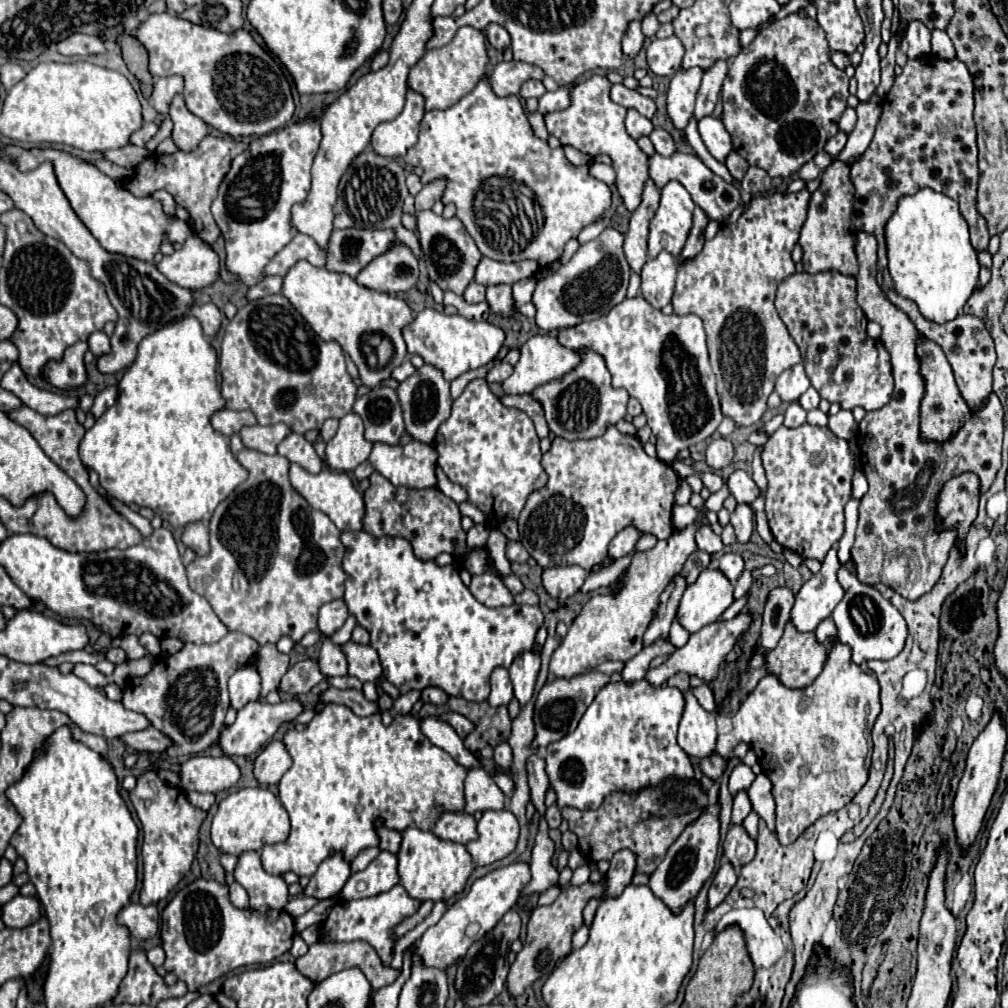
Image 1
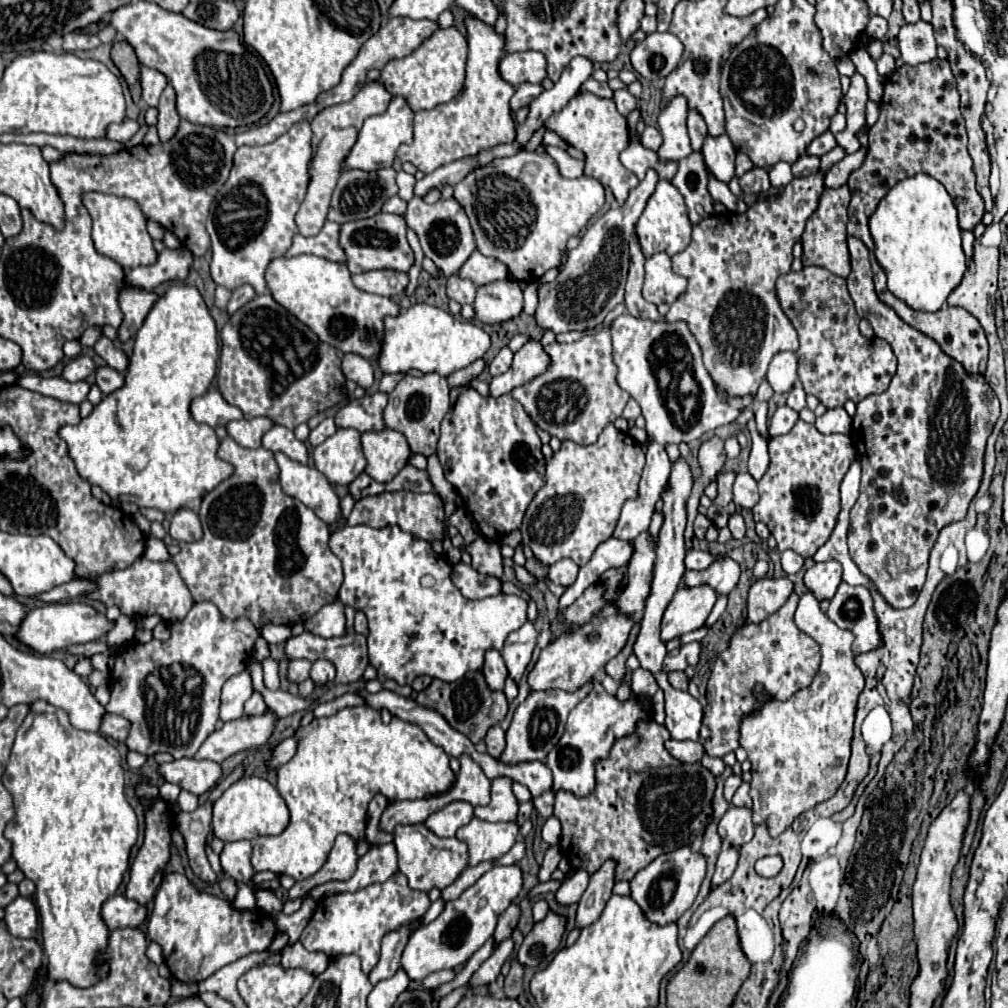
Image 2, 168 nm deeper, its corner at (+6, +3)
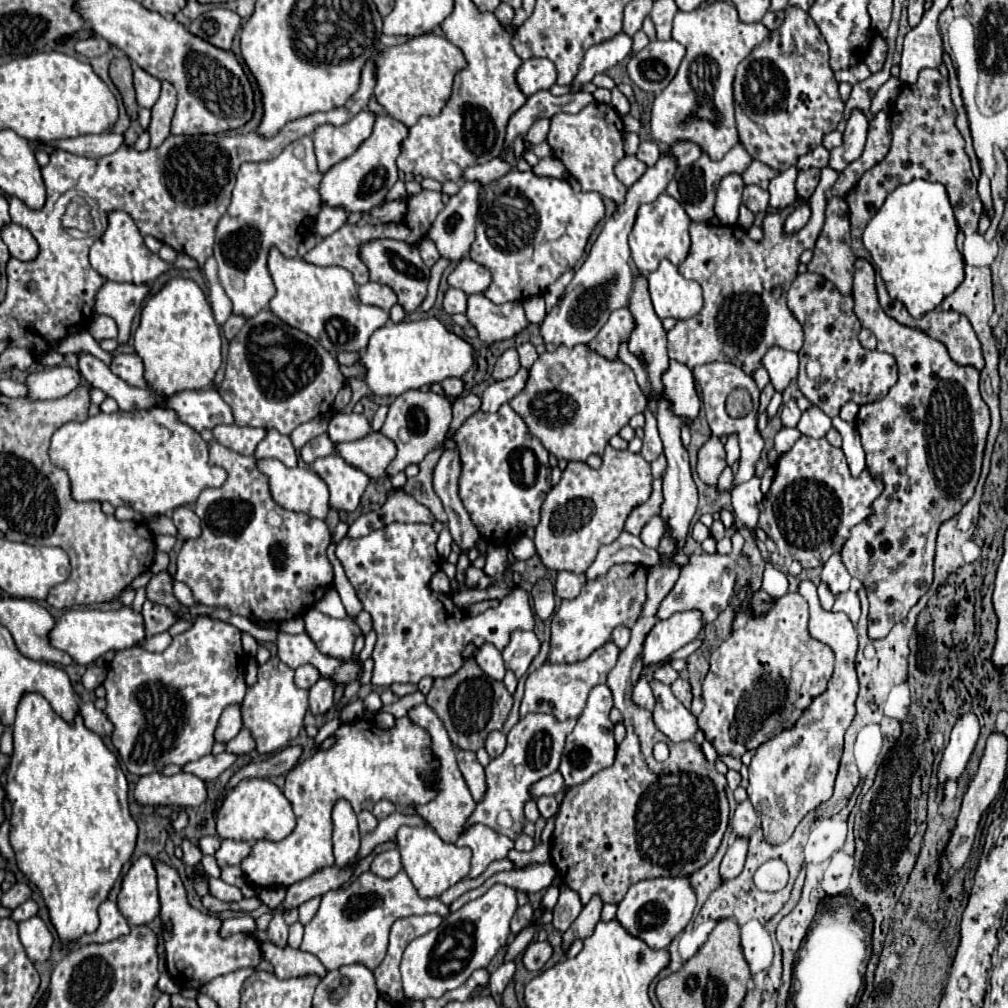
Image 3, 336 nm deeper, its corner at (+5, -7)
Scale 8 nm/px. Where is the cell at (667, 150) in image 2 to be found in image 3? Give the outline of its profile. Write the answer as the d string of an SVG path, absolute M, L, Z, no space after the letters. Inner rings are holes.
M661 155L661 159L653 167L647 167L647 171L641 175L641 179L635 181L627 189L625 201L621 205L617 205L617 211L605 221L603 231L597 237L597 241L593 243L589 257L577 269L573 281L567 285L559 305L541 323L541 335L543 335L545 343L567 345L567 347L575 347L579 343L589 343L591 339L595 339L599 329L607 323L611 311L625 307L629 303L629 295L633 289L633 273L629 267L631 249L627 245L629 231L635 223L637 209L643 203L653 203L665 191L675 169L677 169L675 159L669 155ZM599 299L601 299L601 305L599 305Z

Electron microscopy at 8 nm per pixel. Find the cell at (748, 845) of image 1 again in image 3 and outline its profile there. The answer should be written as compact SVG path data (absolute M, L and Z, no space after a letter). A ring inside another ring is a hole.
M745 799L735 809L735 815L733 815L733 831L739 837L749 837L751 831L755 829L755 825L759 825L759 817L757 817L751 801Z

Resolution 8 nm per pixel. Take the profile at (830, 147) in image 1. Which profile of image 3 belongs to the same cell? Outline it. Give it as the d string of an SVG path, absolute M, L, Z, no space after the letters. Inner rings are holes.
M815 147L813 151L809 151L807 155L801 155L797 161L797 169L809 169L809 167L817 167L823 169L829 163L829 151L825 147Z

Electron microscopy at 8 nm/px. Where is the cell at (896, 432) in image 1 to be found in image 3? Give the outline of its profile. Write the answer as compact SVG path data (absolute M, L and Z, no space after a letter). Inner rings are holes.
M857 259L855 261L855 285L853 285L853 299L855 299L855 315L859 317L861 325L869 331L875 333L877 337L877 349L879 351L885 351L885 353L891 353L897 361L897 367L899 367L899 379L897 383L891 387L891 391L879 399L879 401L873 401L873 403L865 403L859 407L859 413L857 413L857 431L861 435L861 445L865 449L865 455L867 455L867 469L873 473L873 475L881 475L883 481L885 481L885 493L879 495L879 499L873 503L873 509L875 513L871 517L867 517L863 523L855 525L851 529L851 537L847 539L847 543L843 545L841 549L841 559L847 567L847 571L851 573L851 577L857 577L859 581L863 581L863 587L867 591L867 597L869 597L869 627L867 627L867 635L869 639L883 639L891 627L899 621L903 621L909 613L909 609L919 601L919 597L923 593L929 591L931 583L933 583L933 555L935 555L935 537L937 537L937 529L939 525L945 521L945 519L951 519L953 515L957 515L961 511L961 507L973 497L973 491L975 491L975 485L977 485L977 479L979 479L979 473L981 473L981 459L983 459L983 449L985 449L985 437L987 437L987 431L989 431L989 409L987 405L983 403L981 395L979 395L979 371L971 365L957 365L949 353L947 353L947 347L929 337L927 333L919 331L919 329L913 329L913 327L907 327L907 325L901 325L897 323L893 317L889 317L879 301L877 301L877 291L875 291L875 271L873 271L873 265L865 259Z

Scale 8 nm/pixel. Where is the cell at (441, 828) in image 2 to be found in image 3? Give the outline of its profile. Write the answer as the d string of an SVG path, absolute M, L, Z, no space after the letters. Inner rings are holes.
M421 703L421 705L413 707L413 709L407 713L407 717L409 717L417 727L423 727L423 729L427 731L427 735L431 737L431 745L429 745L431 757L439 763L433 771L421 775L423 783L425 783L427 787L433 787L433 789L437 791L435 799L429 801L429 803L425 803L425 805L413 805L413 807L415 807L415 811L417 811L421 817L425 817L425 819L429 821L429 825L439 833L439 837L441 837L443 841L453 843L453 841L461 835L463 825L465 825L465 819L473 813L473 809L475 809L475 799L471 797L469 787L467 787L467 783L465 783L465 779L463 779L463 775L461 775L461 771L459 771L459 767L457 767L455 747L453 747L453 743L451 743L451 739L449 739L449 735L447 735L447 729L443 727L443 721L439 719L439 715L435 715L435 711L431 711L431 707L427 707L427 703Z

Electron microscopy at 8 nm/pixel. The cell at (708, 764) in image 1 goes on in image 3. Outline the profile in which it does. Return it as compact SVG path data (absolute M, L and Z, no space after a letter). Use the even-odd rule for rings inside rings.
M789 593L775 599L765 615L749 617L743 627L733 629L711 653L711 669L703 681L703 711L697 717L697 725L717 753L741 759L745 751L755 751L761 743L779 735L779 731L793 727L811 701L827 689L833 673L833 651L809 635L807 621L807 601L799 593Z

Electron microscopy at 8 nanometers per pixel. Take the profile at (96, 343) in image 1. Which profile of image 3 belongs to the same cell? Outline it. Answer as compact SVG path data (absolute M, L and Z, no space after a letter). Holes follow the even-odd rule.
M135 353L115 355L115 359L111 363L111 371L133 387L147 387L147 381L143 377L143 361Z

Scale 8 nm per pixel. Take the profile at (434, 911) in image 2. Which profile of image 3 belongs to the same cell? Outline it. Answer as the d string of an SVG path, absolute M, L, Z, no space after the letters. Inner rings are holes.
M531 863L525 869L517 869L517 871L501 871L495 873L493 877L489 877L481 887L467 891L465 895L461 895L455 903L451 903L451 911L457 911L459 907L463 907L467 901L473 901L481 895L485 895L489 891L489 887L493 887L495 883L503 883L507 887L513 887L517 891L525 891L525 893L537 893L543 891L551 885L553 877L555 877L555 867L551 863L539 865L539 863Z

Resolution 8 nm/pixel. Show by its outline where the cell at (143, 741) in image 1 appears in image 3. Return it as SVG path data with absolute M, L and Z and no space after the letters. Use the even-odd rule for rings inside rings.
M81 703L81 715L85 719L85 727L99 733L101 737L109 737L113 733L113 723L109 721L109 717L105 715L105 711L95 709L95 705L89 703Z

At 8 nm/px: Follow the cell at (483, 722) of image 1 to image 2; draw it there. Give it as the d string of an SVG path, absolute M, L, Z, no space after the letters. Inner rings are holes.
M466 673L456 683L444 683L440 679L434 679L428 689L420 691L416 697L418 705L426 705L428 709L438 709L448 721L448 725L460 733L464 733L472 743L478 743L486 737L486 731L494 725L498 725L506 713L508 713L508 701L502 691L490 691L482 673ZM450 707L450 713L448 713Z

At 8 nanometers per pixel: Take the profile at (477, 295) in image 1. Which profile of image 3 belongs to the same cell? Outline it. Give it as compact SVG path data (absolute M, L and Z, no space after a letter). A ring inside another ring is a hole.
M447 289L445 299L443 299L443 307L449 315L465 313L467 311L467 295L459 289Z

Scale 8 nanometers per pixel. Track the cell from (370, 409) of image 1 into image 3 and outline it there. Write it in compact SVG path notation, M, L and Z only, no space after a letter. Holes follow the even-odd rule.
M337 413L329 421L329 429L327 429L327 435L333 443L355 441L365 437L367 433L371 433L371 425L365 419L365 415L359 413Z

